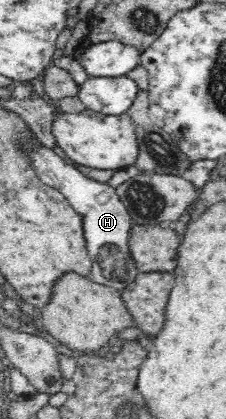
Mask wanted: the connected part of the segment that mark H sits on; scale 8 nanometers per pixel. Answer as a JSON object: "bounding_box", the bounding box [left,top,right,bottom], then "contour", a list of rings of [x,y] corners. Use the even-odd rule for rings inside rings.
{"bounding_box":[32,147,139,291],"contour":[[[42,147],[32,157],[40,180],[57,188],[70,201],[70,205],[84,215],[84,233],[91,256],[89,278],[100,284],[112,285],[118,291],[123,289],[122,284],[128,284],[128,278],[132,284],[139,276],[139,269],[129,249],[129,235],[134,223],[123,202],[116,195],[115,188],[108,183],[88,178],[46,147]]]}

